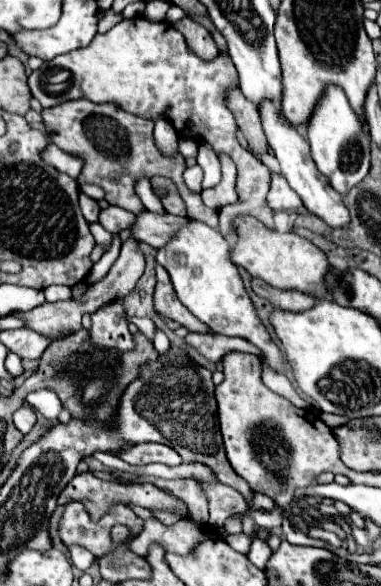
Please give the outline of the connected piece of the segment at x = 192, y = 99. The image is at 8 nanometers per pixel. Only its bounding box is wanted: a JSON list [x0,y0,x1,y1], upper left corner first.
[28,17,274,239]

